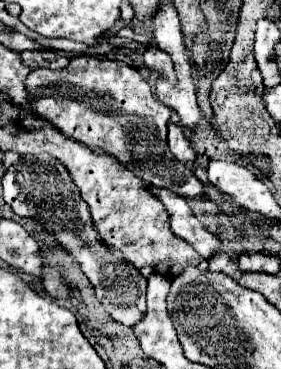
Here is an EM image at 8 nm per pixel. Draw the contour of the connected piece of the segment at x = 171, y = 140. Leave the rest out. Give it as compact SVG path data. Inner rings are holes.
M168 124L168 148L180 162L186 162L186 160L194 162L194 158L196 158L196 152L192 150L190 142L186 140L182 128L176 124Z

